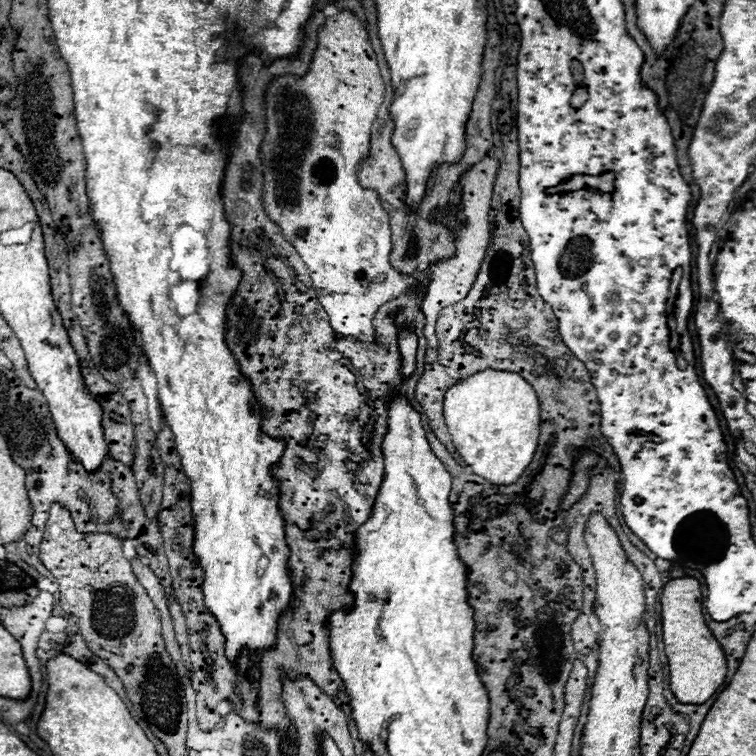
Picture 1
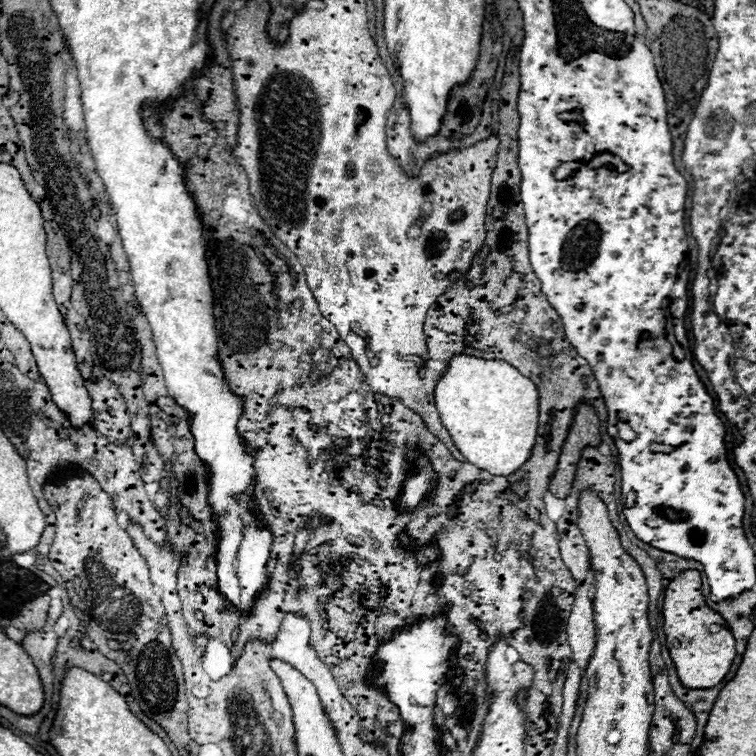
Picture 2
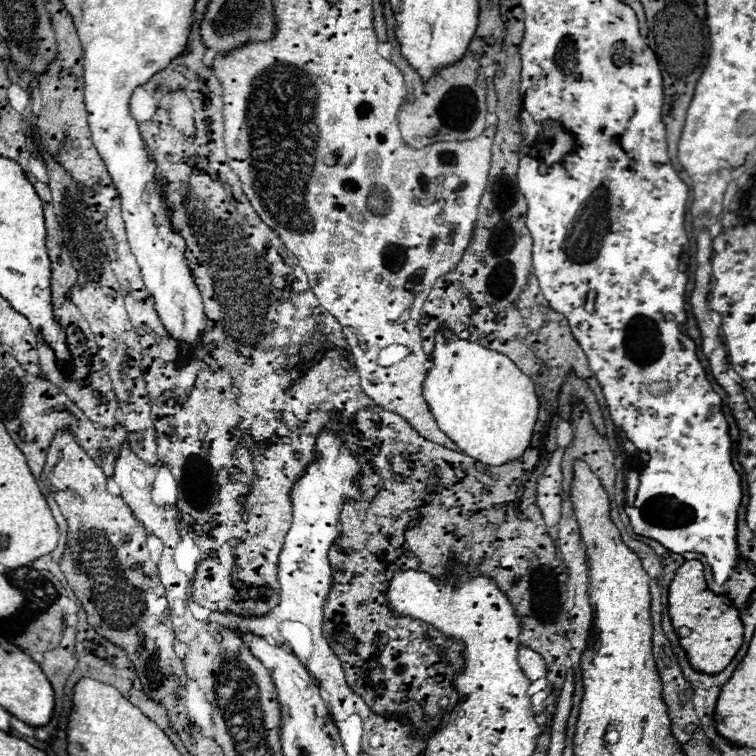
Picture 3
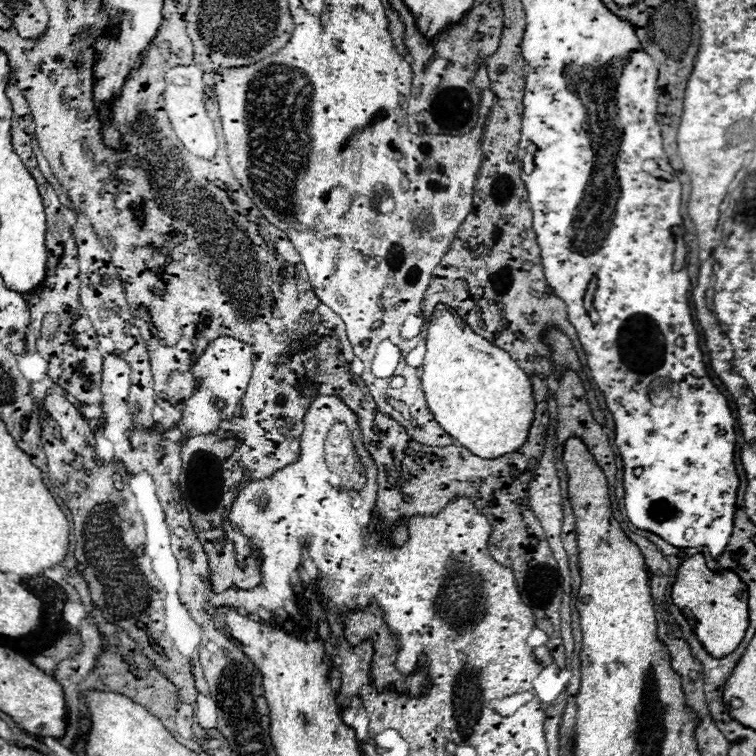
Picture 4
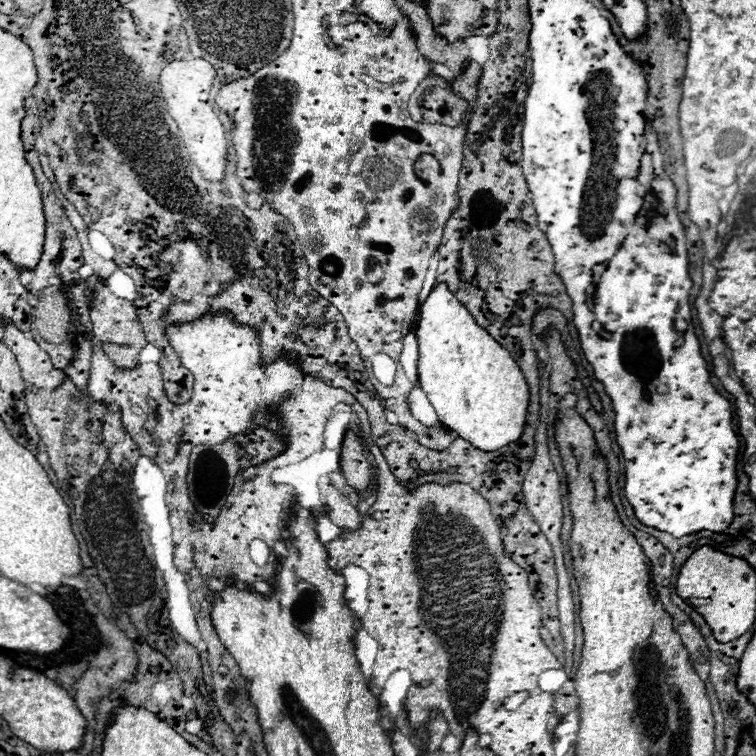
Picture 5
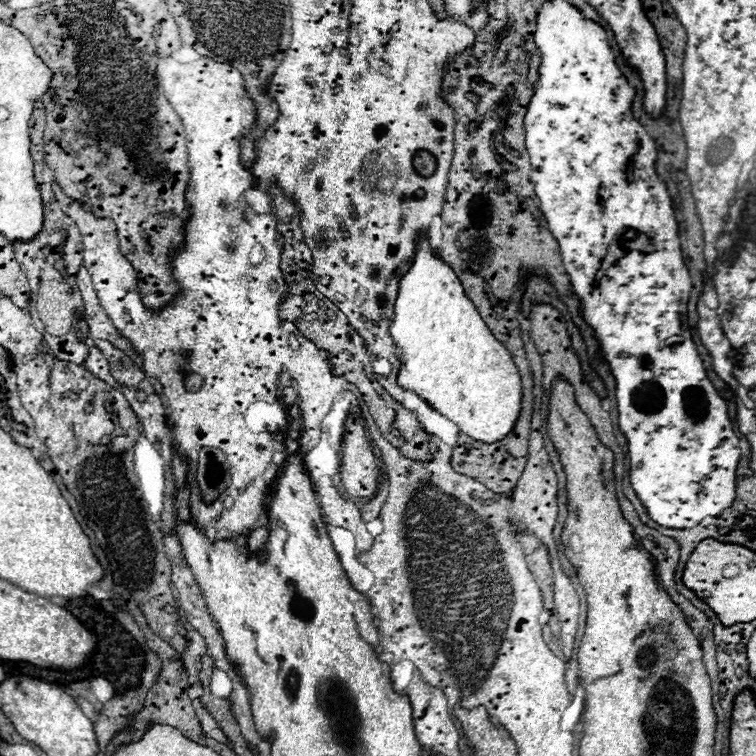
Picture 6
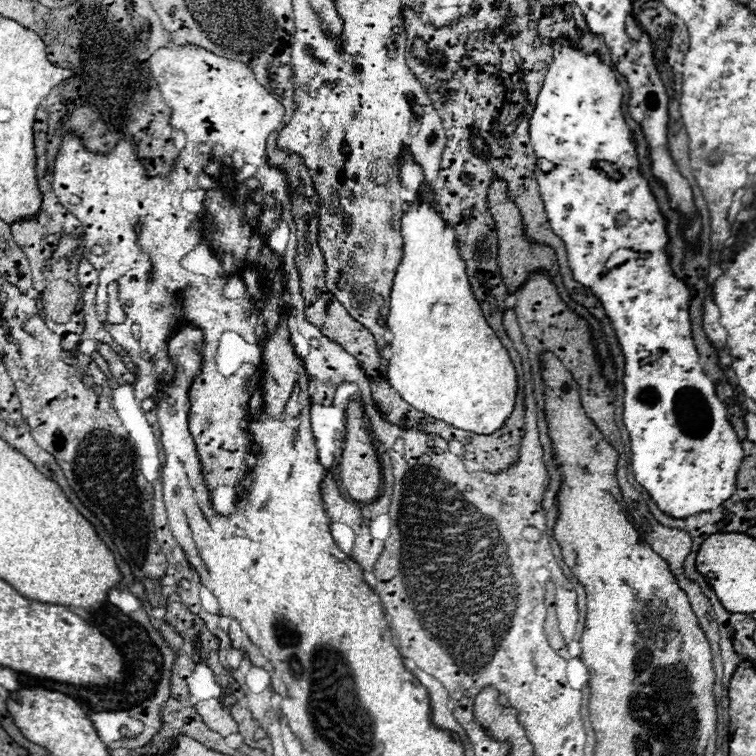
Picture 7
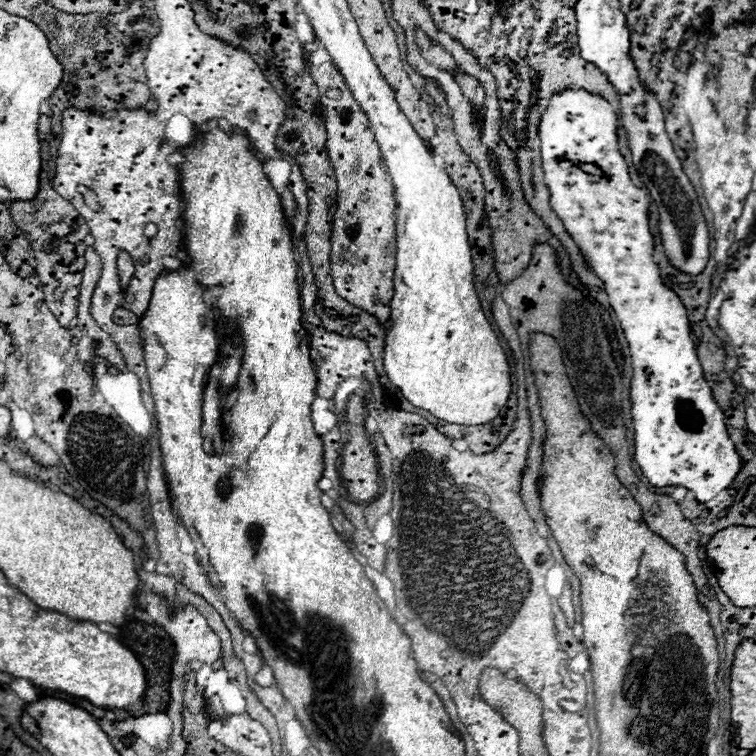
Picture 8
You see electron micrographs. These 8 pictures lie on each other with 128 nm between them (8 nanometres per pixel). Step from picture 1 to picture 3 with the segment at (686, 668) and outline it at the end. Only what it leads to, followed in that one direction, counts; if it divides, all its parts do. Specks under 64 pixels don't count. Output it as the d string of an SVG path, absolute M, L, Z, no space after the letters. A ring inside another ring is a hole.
M688 560L678 568L668 590L668 612L674 630L688 628L692 632L690 636L680 638L680 648L686 652L686 658L696 672L704 672L710 676L722 672L742 646L742 620L736 608L728 604L726 596L714 596L708 590L700 560Z

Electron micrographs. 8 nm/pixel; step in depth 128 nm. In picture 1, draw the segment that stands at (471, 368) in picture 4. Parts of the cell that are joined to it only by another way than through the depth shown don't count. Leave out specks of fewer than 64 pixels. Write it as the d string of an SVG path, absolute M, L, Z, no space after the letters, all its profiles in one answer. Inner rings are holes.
M486 368L480 374L460 380L456 386L448 388L444 400L446 426L458 454L472 468L476 476L482 476L484 480L496 486L514 484L522 476L522 472L528 468L528 464L534 458L538 436L540 436L540 406L536 412L536 404L538 404L538 396L522 376L514 372L492 370L492 368Z

